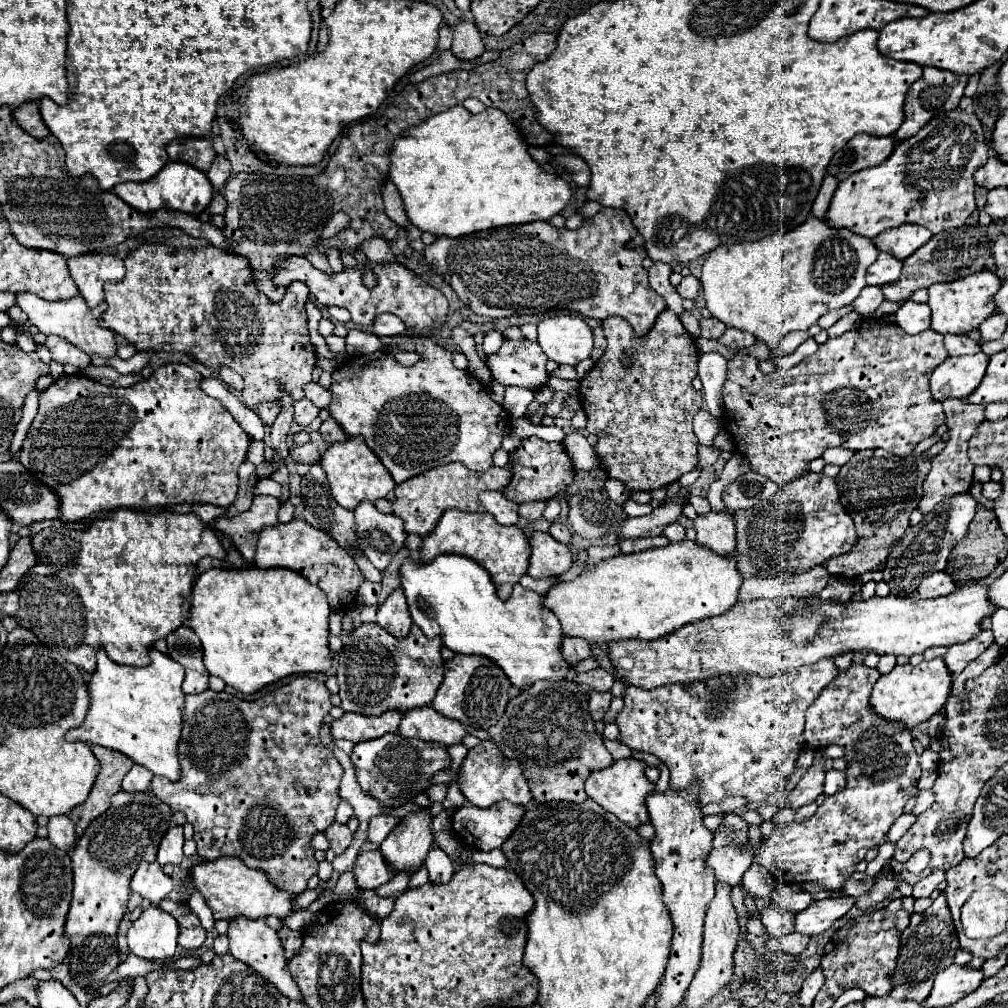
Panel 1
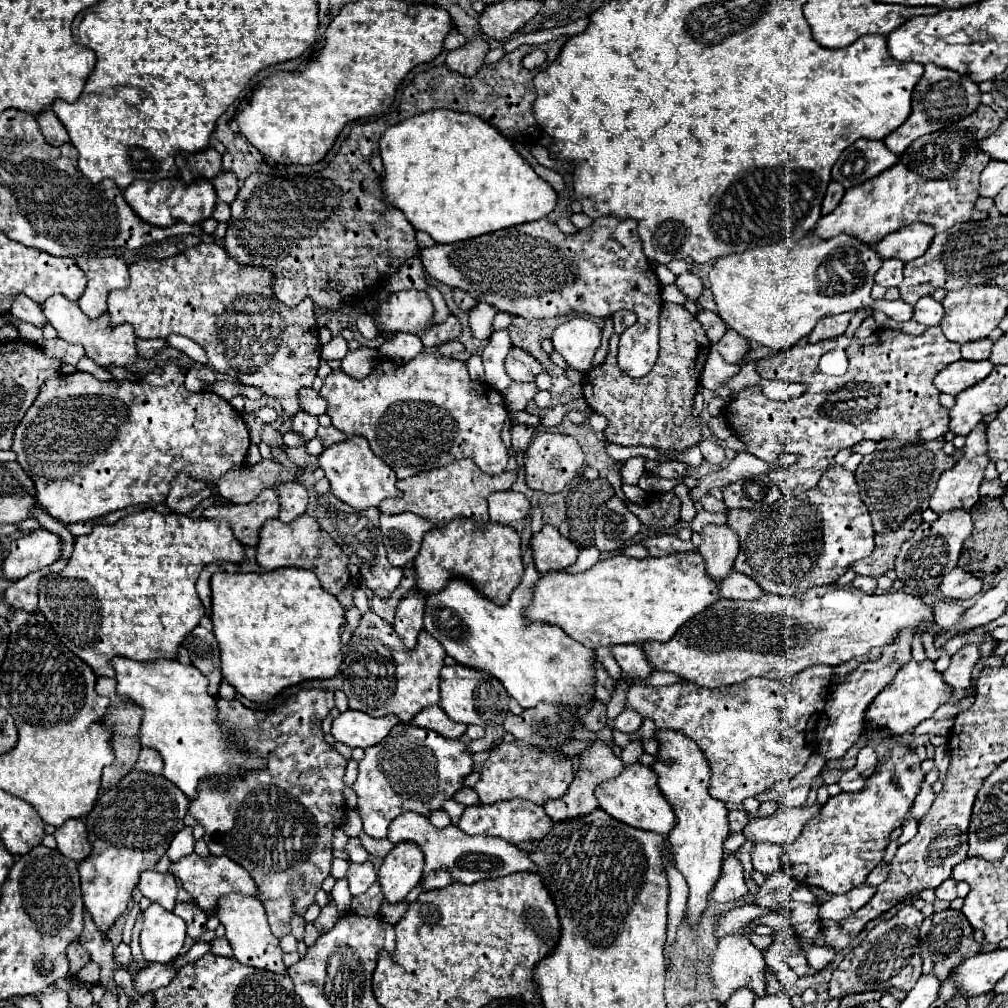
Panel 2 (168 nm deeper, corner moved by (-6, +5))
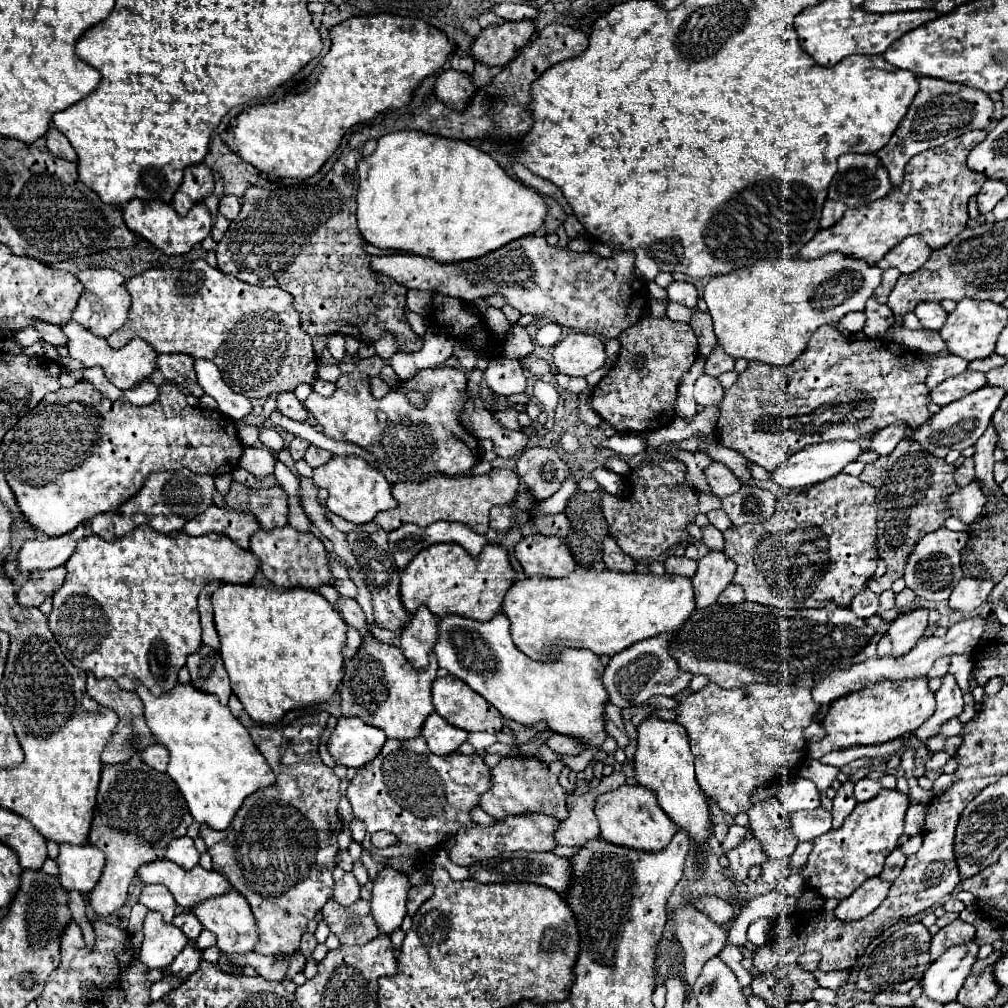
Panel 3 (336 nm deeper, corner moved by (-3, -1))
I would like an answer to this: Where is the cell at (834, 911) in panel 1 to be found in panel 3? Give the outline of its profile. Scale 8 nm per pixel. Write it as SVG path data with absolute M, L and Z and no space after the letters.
M869 878L863 882L851 896L843 898L835 908L835 916L839 920L861 920L871 914L887 896L891 882L883 882L879 878Z

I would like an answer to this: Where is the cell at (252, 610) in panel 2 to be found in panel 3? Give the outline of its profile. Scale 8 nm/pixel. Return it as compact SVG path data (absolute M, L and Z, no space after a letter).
M221 584L211 602L233 694L253 720L277 722L283 712L325 702L337 692L343 678L347 624L319 592Z

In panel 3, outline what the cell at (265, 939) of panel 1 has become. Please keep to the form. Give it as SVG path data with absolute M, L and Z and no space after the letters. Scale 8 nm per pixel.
M231 890L223 896L215 896L215 898L201 902L199 906L195 906L193 914L199 918L203 928L207 928L209 932L217 936L217 948L225 954L249 954L253 952L255 942L259 942L255 916L251 908L247 906L247 900L237 890Z

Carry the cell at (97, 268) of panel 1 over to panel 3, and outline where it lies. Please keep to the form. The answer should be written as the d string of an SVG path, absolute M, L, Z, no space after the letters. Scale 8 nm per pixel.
M91 268L77 274L77 278L83 282L85 290L79 298L77 308L73 310L73 320L91 330L97 336L107 338L111 332L121 328L127 320L127 310L131 306L131 296L125 288L125 278L117 270L111 268Z

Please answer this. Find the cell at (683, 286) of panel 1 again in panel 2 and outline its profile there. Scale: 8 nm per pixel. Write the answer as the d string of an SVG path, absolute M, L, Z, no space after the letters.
M692 272L680 274L676 278L676 286L688 300L698 300L698 296L702 294L702 280Z

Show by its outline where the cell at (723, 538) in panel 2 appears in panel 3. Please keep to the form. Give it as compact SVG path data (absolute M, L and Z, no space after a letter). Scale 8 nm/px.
M709 550L699 560L699 568L691 578L695 588L697 608L711 606L719 598L719 594L731 584L733 574L735 574L735 564L727 558L727 554L719 550Z

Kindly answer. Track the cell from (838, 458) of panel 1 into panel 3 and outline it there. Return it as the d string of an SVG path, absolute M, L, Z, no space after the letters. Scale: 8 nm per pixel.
M895 422L875 434L875 438L871 440L871 450L877 452L879 456L887 456L899 444L899 440L903 440L903 434L905 426L901 422Z

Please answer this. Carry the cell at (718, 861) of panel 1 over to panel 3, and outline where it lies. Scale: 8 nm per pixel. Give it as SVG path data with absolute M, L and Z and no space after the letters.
M823 808L801 810L801 812L791 814L789 822L791 822L791 830L797 842L809 842L825 834L827 830L831 830L831 812Z

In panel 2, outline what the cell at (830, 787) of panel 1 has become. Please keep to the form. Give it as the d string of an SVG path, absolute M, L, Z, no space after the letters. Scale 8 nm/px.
M852 768L852 770L846 770L842 774L838 784L844 792L860 792L864 788L864 776L856 768Z

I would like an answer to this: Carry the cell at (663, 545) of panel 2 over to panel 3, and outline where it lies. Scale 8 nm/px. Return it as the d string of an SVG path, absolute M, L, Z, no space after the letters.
M669 556L665 560L665 570L669 574L679 574L679 576L693 576L697 570L697 560L691 560L687 556Z

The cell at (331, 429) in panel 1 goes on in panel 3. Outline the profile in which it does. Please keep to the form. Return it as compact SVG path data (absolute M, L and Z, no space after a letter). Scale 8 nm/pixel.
M309 446L309 450L305 452L305 460L307 460L307 464L313 466L313 468L325 464L331 456L333 456L333 454L331 454L329 450L321 450L321 448L317 448L317 446Z

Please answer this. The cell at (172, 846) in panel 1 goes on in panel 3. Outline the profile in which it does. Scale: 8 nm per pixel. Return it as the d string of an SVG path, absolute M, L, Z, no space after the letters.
M183 836L183 838L175 838L167 846L167 858L185 870L191 870L199 862L199 852L193 840L189 836Z

